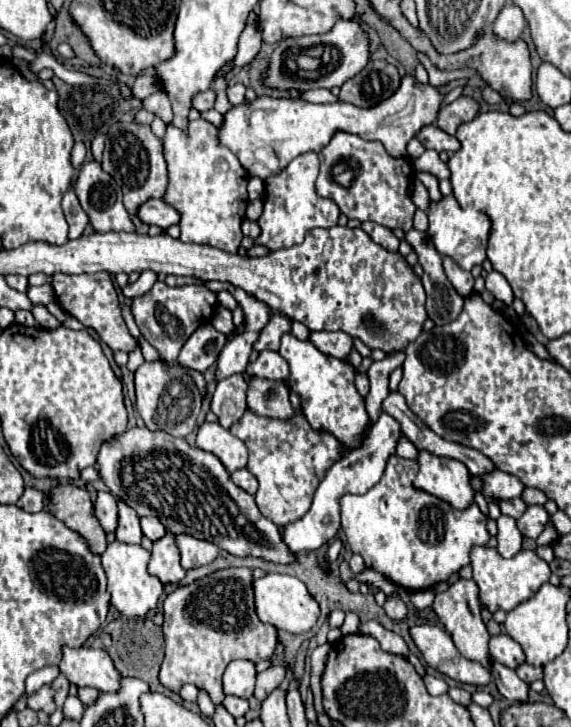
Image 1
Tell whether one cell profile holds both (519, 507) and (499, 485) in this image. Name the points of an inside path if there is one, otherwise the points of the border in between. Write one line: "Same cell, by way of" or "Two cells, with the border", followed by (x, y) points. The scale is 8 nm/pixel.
Two cells, with the border (502, 515), (501, 510), (499, 510), (499, 506), (497, 506), (497, 503), (495, 502), (496, 499), (510, 500), (513, 498), (521, 497)

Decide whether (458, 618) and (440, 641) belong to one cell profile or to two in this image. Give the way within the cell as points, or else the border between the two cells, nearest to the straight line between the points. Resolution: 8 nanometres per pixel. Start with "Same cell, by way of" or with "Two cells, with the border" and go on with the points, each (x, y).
Two cells, with the border (444, 628), (451, 635), (455, 646), (465, 658), (480, 662), (490, 669)

